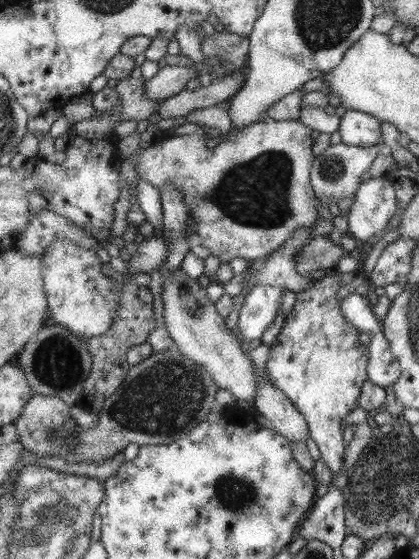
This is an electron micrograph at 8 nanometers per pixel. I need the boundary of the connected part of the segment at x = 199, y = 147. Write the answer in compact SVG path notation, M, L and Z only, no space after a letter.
M265 118L242 130L232 130L221 141L205 146L196 134L173 134L163 142L153 142L145 148L136 163L139 178L149 181L157 190L173 185L182 194L189 215L196 220L195 242L205 246L223 263L233 264L236 258L263 260L292 238L298 227L312 226L320 214L316 194L310 183L312 169L313 130L299 119L273 120Z

